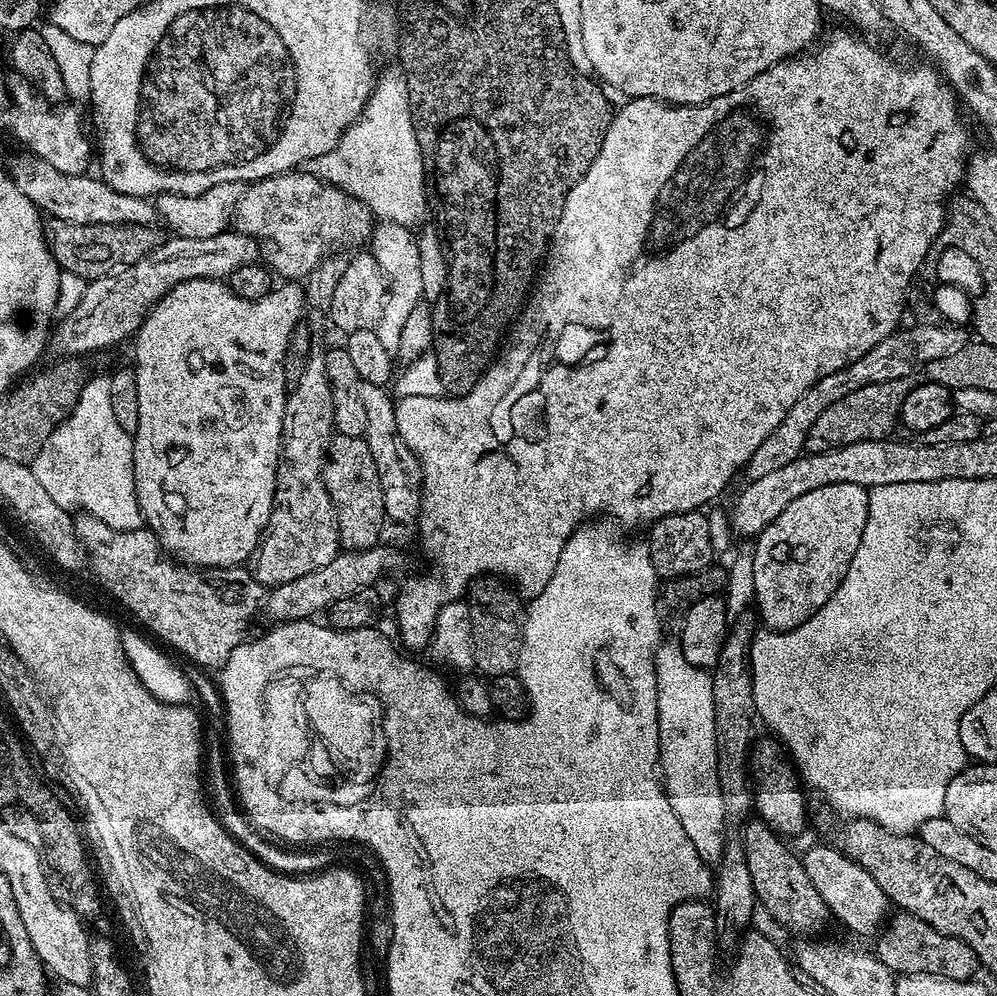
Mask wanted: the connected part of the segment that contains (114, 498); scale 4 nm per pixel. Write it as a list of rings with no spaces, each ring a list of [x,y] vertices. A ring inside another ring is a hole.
[[[107,375],[85,379],[78,402],[68,418],[52,431],[50,438],[46,438],[30,467],[38,482],[42,482],[46,494],[50,494],[58,506],[69,510],[80,508],[76,510],[98,518],[98,522],[104,522],[114,530],[132,532],[141,527],[142,517],[134,482],[132,436],[122,430],[114,418]]]

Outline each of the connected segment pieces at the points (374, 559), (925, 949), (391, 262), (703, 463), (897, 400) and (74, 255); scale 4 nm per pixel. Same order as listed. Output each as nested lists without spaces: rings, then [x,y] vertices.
[[[384,547],[367,548],[361,552],[341,551],[340,555],[330,558],[326,566],[318,566],[318,570],[310,570],[310,574],[302,574],[302,578],[294,578],[294,582],[271,589],[264,598],[263,615],[268,615],[272,622],[287,622],[310,620],[319,617],[319,612],[320,615],[327,613],[334,602],[356,596],[363,588],[373,587],[376,580],[399,566],[399,554],[392,548]]]
[[[897,911],[883,925],[874,943],[875,956],[900,976],[932,975],[942,979],[972,980],[976,976],[976,968],[981,967],[980,959],[976,957],[974,950],[970,950],[970,946],[966,946],[958,938],[934,930],[934,926],[922,922],[909,912]]]
[[[380,222],[372,230],[370,248],[380,267],[386,270],[388,281],[388,296],[384,300],[382,318],[374,330],[382,346],[386,346],[386,350],[393,354],[398,350],[398,338],[402,335],[402,325],[406,322],[406,317],[410,315],[410,310],[414,310],[416,304],[421,303],[424,295],[422,262],[416,241],[417,237],[413,229],[403,228],[396,224]]]
[[[852,31],[852,32],[832,32],[832,33],[830,33],[830,34],[829,34],[829,36],[828,36],[828,37],[826,37],[826,36],[827,36],[827,35],[825,35],[825,36],[824,36],[824,37],[823,37],[823,40],[824,40],[824,39],[825,39],[825,40],[824,40],[824,44],[820,44],[820,43],[817,43],[817,44],[816,44],[816,45],[815,45],[815,47],[813,47],[813,48],[812,48],[812,49],[811,49],[811,50],[805,50],[805,51],[803,51],[803,52],[801,52],[801,53],[799,53],[799,54],[797,54],[797,55],[794,55],[794,56],[790,56],[790,57],[788,57],[788,59],[786,59],[786,60],[783,60],[783,61],[782,61],[782,62],[778,62],[778,63],[777,63],[777,64],[775,64],[775,65],[774,65],[774,66],[770,66],[770,67],[769,67],[769,68],[767,68],[767,69],[766,69],[766,70],[762,70],[762,74],[758,74],[758,75],[757,75],[757,76],[755,76],[755,77],[754,77],[754,78],[750,78],[750,82],[746,82],[746,83],[745,83],[745,84],[743,84],[743,85],[742,85],[742,86],[738,86],[738,90],[734,90],[734,91],[733,91],[733,92],[731,92],[731,93],[730,93],[730,94],[722,94],[722,95],[721,95],[721,96],[719,96],[719,97],[718,97],[718,98],[714,98],[714,99],[713,99],[713,100],[707,100],[707,102],[706,102],[706,103],[704,103],[704,104],[702,104],[702,105],[699,105],[699,106],[677,106],[677,105],[674,105],[674,104],[666,104],[666,103],[664,103],[664,101],[662,101],[662,100],[651,100],[651,98],[649,98],[649,96],[638,96],[638,97],[635,97],[635,98],[632,98],[632,99],[629,99],[629,100],[628,100],[628,101],[627,101],[627,104],[625,104],[625,105],[624,105],[624,106],[622,106],[622,107],[621,107],[621,108],[616,108],[616,109],[615,109],[615,116],[614,116],[614,118],[613,118],[613,120],[612,120],[612,121],[611,121],[611,122],[610,122],[610,126],[609,126],[609,127],[608,127],[608,129],[607,129],[607,130],[606,130],[606,138],[605,138],[605,139],[604,139],[604,141],[603,141],[603,142],[602,142],[602,150],[598,150],[598,154],[597,154],[597,155],[596,155],[596,157],[595,157],[595,158],[594,158],[594,162],[590,162],[590,170],[586,170],[586,174],[582,174],[582,178],[581,178],[581,179],[580,179],[580,181],[578,181],[578,183],[577,183],[577,184],[576,184],[576,185],[575,185],[575,186],[573,186],[573,188],[571,188],[571,190],[570,190],[570,191],[568,191],[568,193],[567,193],[567,194],[566,194],[566,198],[565,198],[565,199],[564,199],[564,205],[563,205],[563,206],[562,206],[562,214],[561,214],[561,215],[560,215],[560,217],[559,217],[559,218],[558,218],[558,222],[557,222],[557,223],[556,223],[556,229],[554,229],[554,231],[552,231],[552,238],[551,238],[551,241],[550,241],[550,243],[549,243],[549,245],[548,245],[548,250],[547,250],[547,253],[546,253],[546,259],[545,259],[545,260],[544,260],[544,261],[543,261],[543,264],[542,264],[542,271],[541,271],[541,272],[540,272],[540,273],[539,273],[539,276],[538,276],[538,279],[537,279],[537,280],[536,280],[536,281],[535,281],[535,284],[534,284],[534,287],[533,287],[533,289],[532,289],[532,291],[531,291],[531,293],[530,293],[530,295],[529,295],[529,297],[528,297],[528,299],[527,299],[527,301],[526,301],[526,303],[525,303],[525,305],[524,305],[524,307],[523,307],[523,309],[522,309],[522,311],[521,311],[521,312],[520,312],[520,313],[519,313],[519,316],[518,316],[518,319],[517,319],[517,320],[516,320],[516,321],[515,321],[515,324],[514,324],[514,327],[513,327],[513,328],[512,328],[512,329],[511,329],[511,332],[512,332],[512,331],[513,331],[513,332],[512,332],[512,341],[510,341],[510,342],[509,342],[509,344],[508,344],[508,349],[506,349],[506,350],[505,350],[505,352],[504,352],[504,353],[502,353],[502,352],[503,352],[503,351],[501,351],[501,352],[500,352],[500,353],[499,353],[499,355],[497,355],[497,356],[496,356],[496,357],[495,357],[495,360],[494,360],[494,362],[492,362],[492,363],[489,363],[489,366],[488,366],[488,368],[487,368],[487,369],[486,369],[486,371],[485,371],[485,372],[484,372],[484,373],[483,373],[483,374],[482,374],[482,375],[481,375],[481,376],[480,376],[480,381],[478,381],[478,382],[477,382],[477,383],[476,383],[476,384],[475,384],[475,386],[473,386],[473,388],[472,388],[472,389],[471,389],[471,390],[470,390],[470,394],[466,394],[466,395],[465,395],[465,396],[453,396],[453,397],[451,397],[451,398],[449,398],[449,397],[448,397],[448,396],[447,396],[447,395],[444,395],[444,394],[441,394],[441,395],[439,395],[439,396],[403,396],[403,397],[401,397],[401,398],[400,398],[400,399],[397,399],[397,400],[396,400],[396,421],[397,421],[397,422],[398,422],[398,434],[402,434],[402,442],[406,442],[406,446],[410,446],[410,450],[414,450],[414,454],[415,454],[415,455],[416,455],[416,457],[417,457],[417,458],[419,458],[419,459],[420,459],[420,465],[421,465],[421,466],[422,466],[422,487],[420,487],[420,514],[419,514],[419,517],[418,517],[418,525],[419,525],[419,524],[420,524],[420,544],[421,544],[421,546],[422,546],[422,547],[424,547],[424,552],[425,552],[425,554],[426,554],[426,555],[428,555],[428,556],[432,556],[432,564],[433,564],[433,568],[432,568],[432,572],[433,572],[433,576],[416,576],[416,577],[414,577],[414,578],[413,578],[413,580],[408,580],[408,581],[406,581],[406,582],[405,582],[405,584],[404,584],[404,585],[403,585],[403,584],[402,584],[402,583],[401,583],[401,584],[400,584],[400,585],[399,585],[399,588],[398,588],[398,591],[397,591],[397,594],[396,594],[396,599],[395,599],[395,603],[394,603],[394,610],[396,610],[396,628],[397,628],[397,630],[398,630],[398,631],[400,631],[400,640],[401,640],[401,641],[400,641],[400,640],[399,640],[399,643],[400,643],[400,644],[401,644],[401,645],[403,645],[403,644],[402,644],[402,643],[404,643],[404,644],[405,644],[405,646],[406,646],[406,647],[408,647],[408,648],[423,648],[423,650],[424,650],[424,649],[427,649],[427,648],[428,648],[428,647],[429,647],[429,644],[430,644],[430,641],[431,641],[431,639],[432,639],[432,637],[433,637],[433,632],[434,632],[434,630],[435,630],[435,626],[436,626],[436,619],[437,619],[437,618],[438,618],[438,616],[439,616],[439,611],[440,611],[440,610],[442,610],[442,608],[443,608],[443,607],[444,607],[444,605],[446,605],[446,604],[448,604],[448,603],[450,603],[450,602],[452,602],[452,601],[459,601],[459,600],[460,600],[460,599],[461,599],[461,597],[463,597],[463,596],[464,596],[464,595],[465,595],[465,593],[467,593],[467,591],[468,591],[468,589],[469,589],[469,587],[470,587],[470,585],[471,585],[471,583],[472,583],[472,581],[473,581],[473,579],[474,579],[474,578],[479,578],[479,577],[481,577],[481,576],[494,576],[494,577],[497,577],[497,578],[503,578],[503,579],[504,579],[504,580],[505,580],[505,581],[508,581],[508,582],[511,582],[511,583],[512,583],[512,584],[513,584],[513,585],[514,585],[514,588],[515,588],[515,591],[516,591],[516,592],[517,592],[517,593],[519,593],[519,595],[520,595],[520,596],[521,596],[521,597],[524,597],[524,598],[531,598],[531,597],[533,597],[533,596],[537,596],[537,595],[538,595],[538,594],[542,594],[542,590],[546,590],[546,582],[550,582],[550,578],[551,578],[551,577],[552,577],[552,575],[553,575],[553,574],[554,574],[554,566],[555,566],[555,565],[556,565],[556,561],[557,561],[557,560],[559,560],[559,559],[560,559],[560,555],[561,555],[561,554],[562,554],[562,550],[563,550],[563,549],[564,549],[564,547],[565,547],[565,546],[566,546],[566,542],[567,542],[567,541],[568,541],[568,539],[569,539],[569,538],[571,538],[571,537],[572,537],[572,533],[573,533],[573,532],[575,532],[575,531],[576,531],[576,529],[577,529],[577,528],[579,528],[579,527],[581,527],[581,525],[583,525],[583,524],[584,524],[584,523],[585,523],[585,522],[588,522],[588,521],[591,521],[591,520],[592,520],[592,519],[593,519],[593,518],[596,518],[596,517],[599,517],[599,516],[596,516],[596,515],[598,515],[598,514],[599,514],[599,512],[605,512],[605,514],[606,514],[606,515],[608,515],[608,516],[605,516],[605,517],[608,517],[608,518],[611,518],[611,519],[612,519],[612,520],[613,520],[613,521],[616,521],[616,522],[619,522],[619,523],[620,523],[620,524],[621,524],[621,525],[623,525],[623,524],[622,524],[622,523],[624,523],[624,524],[644,524],[644,525],[643,525],[643,526],[648,526],[648,525],[651,525],[651,523],[652,523],[652,521],[654,521],[654,520],[661,520],[661,518],[662,518],[662,517],[663,517],[663,516],[669,516],[669,515],[670,515],[670,514],[682,514],[682,513],[683,513],[683,512],[694,512],[694,511],[697,511],[697,510],[700,510],[700,509],[703,509],[703,508],[704,508],[704,507],[705,507],[705,506],[704,506],[704,505],[703,505],[703,504],[708,504],[708,503],[710,503],[710,502],[711,502],[711,500],[716,500],[716,499],[718,499],[718,498],[719,498],[719,496],[720,496],[720,495],[722,495],[722,494],[723,494],[723,492],[724,492],[724,487],[726,487],[726,486],[727,486],[727,484],[728,484],[728,483],[730,483],[730,482],[731,482],[731,480],[732,480],[732,479],[734,479],[734,478],[735,478],[735,476],[736,476],[736,471],[738,471],[738,470],[739,470],[739,468],[740,468],[740,471],[741,471],[741,469],[743,469],[743,468],[744,468],[744,467],[745,467],[745,465],[747,465],[747,462],[748,462],[748,459],[750,459],[750,457],[752,457],[752,455],[753,455],[753,454],[754,454],[754,450],[758,450],[758,446],[762,446],[762,442],[766,442],[766,437],[767,437],[767,436],[768,436],[768,435],[770,435],[770,433],[771,433],[771,432],[773,432],[773,431],[774,431],[774,429],[776,429],[776,427],[778,427],[778,422],[782,422],[782,418],[786,418],[786,413],[787,413],[787,412],[788,412],[788,411],[789,411],[789,410],[790,410],[790,406],[794,406],[794,402],[798,402],[798,398],[802,398],[802,394],[806,394],[806,390],[810,390],[810,386],[814,386],[814,382],[818,382],[818,381],[819,381],[819,380],[821,380],[821,379],[822,379],[822,378],[826,378],[826,377],[827,377],[827,376],[829,376],[829,375],[830,375],[830,374],[834,374],[834,373],[835,373],[835,372],[837,372],[837,371],[838,371],[838,370],[842,370],[842,369],[843,369],[843,368],[845,368],[845,367],[846,367],[846,366],[850,366],[850,365],[851,365],[851,364],[853,364],[853,363],[854,363],[854,362],[858,362],[858,358],[862,358],[862,354],[866,354],[866,353],[867,353],[867,352],[868,352],[868,351],[870,351],[870,350],[871,350],[871,349],[872,349],[872,348],[873,348],[873,347],[874,347],[874,346],[878,346],[878,342],[882,342],[882,341],[883,341],[883,340],[884,340],[884,339],[885,339],[885,338],[887,338],[887,336],[890,336],[890,335],[892,335],[892,333],[893,333],[893,332],[895,332],[895,331],[897,331],[897,328],[898,328],[898,325],[899,325],[899,324],[896,324],[896,323],[898,323],[898,322],[899,322],[899,320],[900,320],[900,311],[901,311],[901,312],[902,312],[902,313],[903,313],[903,312],[904,312],[904,311],[905,311],[905,308],[906,308],[906,297],[907,297],[907,294],[908,294],[908,290],[909,290],[909,288],[911,288],[911,287],[913,287],[913,284],[914,284],[914,280],[912,280],[912,275],[914,275],[914,274],[915,274],[915,272],[916,272],[916,271],[918,271],[918,270],[919,270],[919,268],[920,268],[920,267],[922,267],[922,266],[923,266],[923,264],[924,264],[924,259],[926,259],[926,258],[927,258],[927,256],[928,256],[928,247],[930,247],[930,246],[931,246],[931,244],[932,244],[932,240],[933,240],[933,244],[934,244],[934,241],[935,241],[935,240],[936,240],[936,239],[937,239],[937,237],[939,237],[939,234],[940,234],[940,231],[942,231],[942,230],[943,230],[943,228],[944,228],[944,214],[945,214],[945,211],[946,211],[946,201],[947,201],[947,200],[948,200],[948,199],[949,199],[949,196],[950,196],[950,193],[951,193],[951,192],[952,192],[952,191],[953,191],[953,189],[952,189],[952,190],[951,190],[951,188],[952,188],[952,187],[954,187],[954,186],[955,186],[955,184],[956,184],[956,183],[958,183],[958,182],[959,182],[959,180],[960,180],[960,183],[961,183],[961,181],[963,181],[963,180],[964,180],[964,179],[965,179],[965,176],[966,176],[966,161],[967,161],[967,160],[968,160],[968,159],[969,159],[969,156],[970,156],[970,151],[969,151],[969,152],[968,152],[968,128],[967,128],[967,126],[966,126],[966,125],[964,125],[964,120],[963,120],[963,118],[962,118],[962,117],[960,117],[960,112],[961,112],[961,113],[962,113],[962,108],[961,108],[961,105],[960,105],[960,104],[959,104],[959,103],[958,103],[958,97],[957,97],[957,95],[956,95],[956,93],[955,93],[955,92],[953,92],[953,91],[952,91],[952,89],[951,89],[951,88],[949,88],[949,87],[948,87],[948,82],[947,82],[947,80],[945,80],[945,79],[944,79],[944,77],[943,77],[943,76],[941,76],[941,75],[940,75],[940,73],[939,73],[939,71],[937,71],[937,69],[936,69],[936,68],[935,68],[935,67],[933,67],[933,65],[932,65],[932,64],[931,64],[931,63],[928,63],[928,62],[923,62],[923,63],[924,63],[924,64],[916,64],[916,65],[914,65],[914,66],[913,66],[913,68],[903,68],[903,66],[902,66],[902,65],[900,65],[900,64],[899,64],[899,62],[898,62],[898,61],[896,61],[896,60],[891,60],[891,58],[890,58],[890,57],[888,57],[888,56],[883,56],[883,54],[882,54],[882,53],[880,53],[880,52],[879,52],[879,50],[878,50],[878,49],[876,49],[876,48],[875,48],[875,46],[874,46],[874,45],[872,45],[872,44],[867,44],[867,42],[866,42],[866,41],[864,41],[864,40],[867,40],[867,39],[865,39],[865,37],[864,37],[864,36],[863,36],[863,35],[860,35],[860,34],[857,34],[857,33],[856,33],[856,32],[855,32],[855,31]]]
[[[903,376],[890,382],[867,384],[854,394],[846,394],[846,398],[838,398],[834,406],[826,406],[822,414],[818,414],[818,422],[810,426],[810,434],[804,443],[808,452],[825,452],[838,446],[846,446],[850,442],[866,442],[867,440],[883,440],[893,435],[892,427],[897,427],[902,410],[902,402],[914,383],[912,376]]]
[[[49,219],[44,226],[44,239],[65,273],[73,272],[84,282],[91,282],[153,252],[162,242],[158,229],[150,224],[71,224],[65,220]]]

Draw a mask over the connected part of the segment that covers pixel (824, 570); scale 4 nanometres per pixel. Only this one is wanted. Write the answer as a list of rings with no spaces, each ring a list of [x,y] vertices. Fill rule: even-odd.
[[[842,482],[834,486],[821,486],[819,490],[810,490],[802,498],[794,498],[770,526],[761,530],[755,537],[756,549],[752,552],[752,588],[756,591],[756,608],[764,619],[763,627],[774,632],[785,632],[802,626],[838,590],[846,570],[850,570],[850,558],[862,542],[862,530],[866,530],[868,521],[868,489]]]

